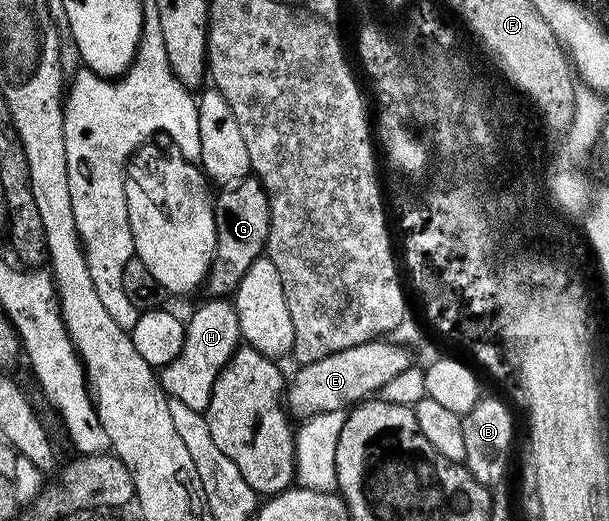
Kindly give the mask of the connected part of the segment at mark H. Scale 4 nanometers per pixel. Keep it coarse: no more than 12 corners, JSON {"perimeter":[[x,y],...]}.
{"perimeter":[[210,297],[160,367],[169,398],[200,412],[242,341],[232,301]]}

